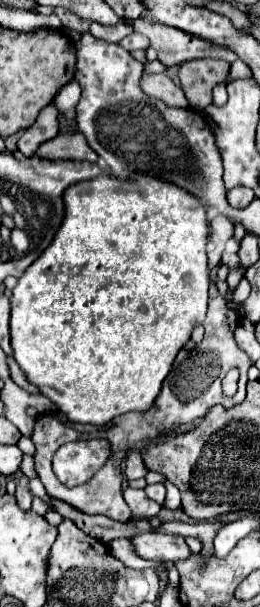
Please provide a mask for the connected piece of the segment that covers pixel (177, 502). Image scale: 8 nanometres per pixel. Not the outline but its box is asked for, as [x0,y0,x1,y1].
[163,480,181,510]

